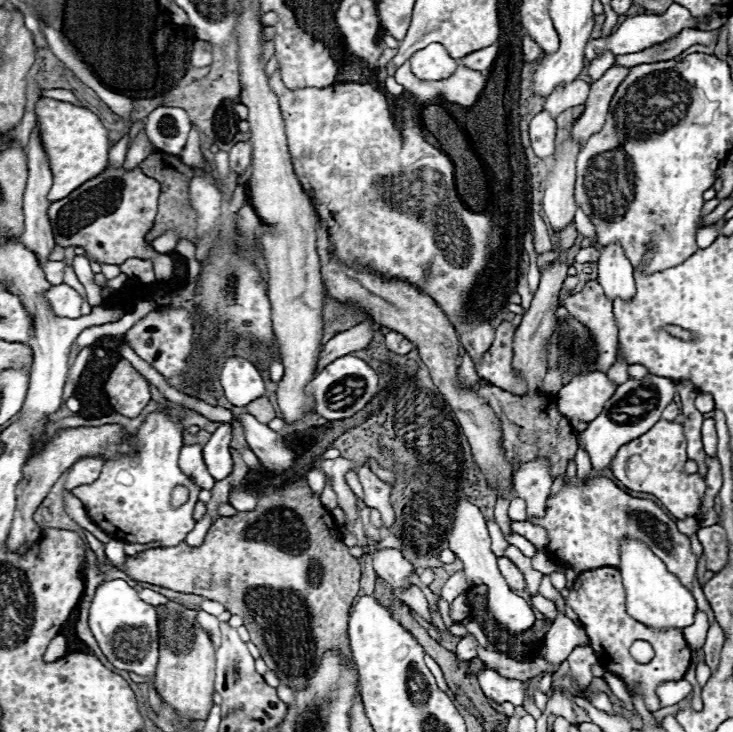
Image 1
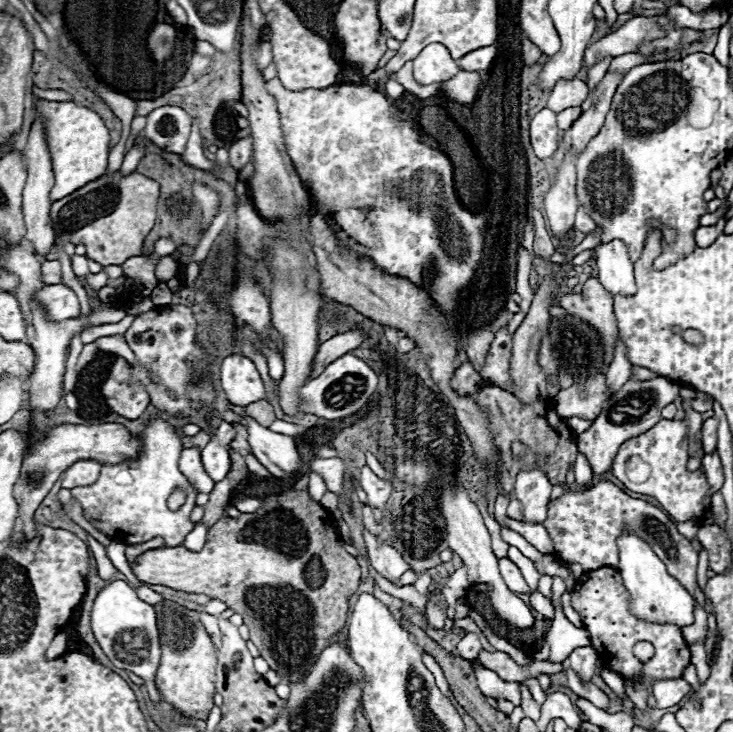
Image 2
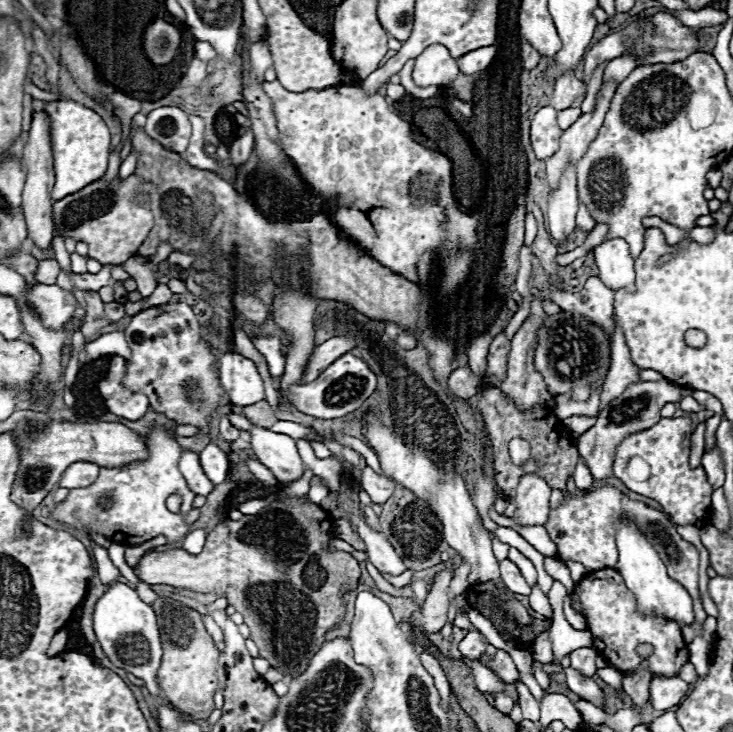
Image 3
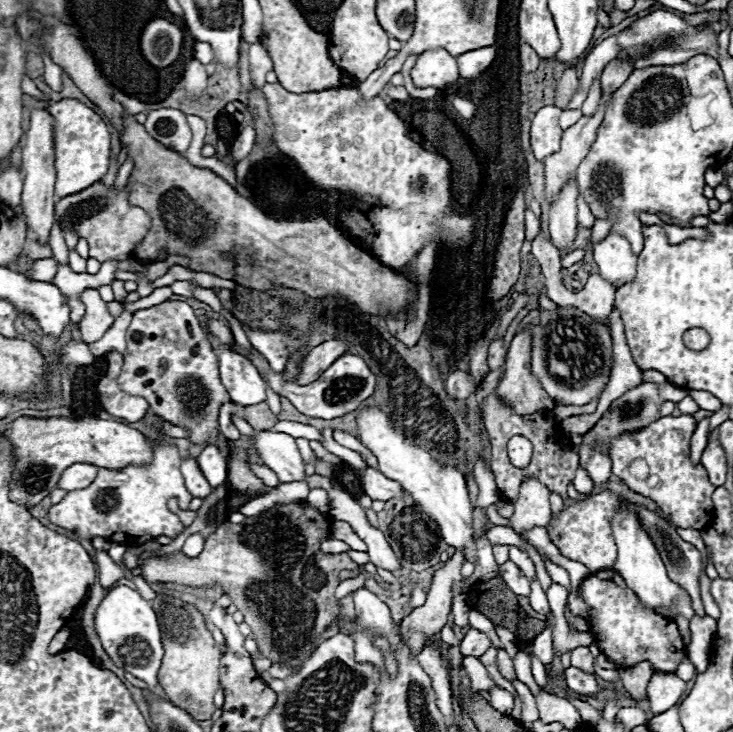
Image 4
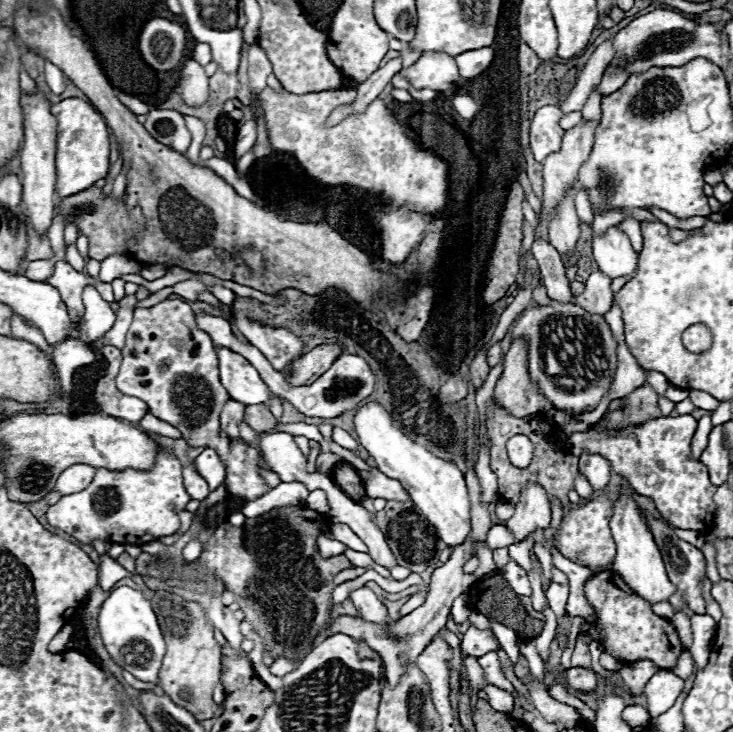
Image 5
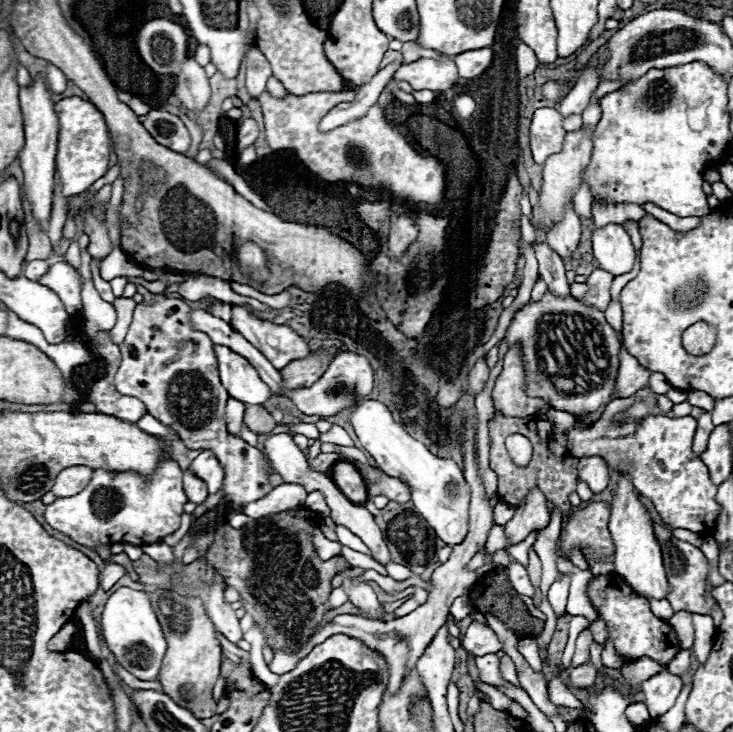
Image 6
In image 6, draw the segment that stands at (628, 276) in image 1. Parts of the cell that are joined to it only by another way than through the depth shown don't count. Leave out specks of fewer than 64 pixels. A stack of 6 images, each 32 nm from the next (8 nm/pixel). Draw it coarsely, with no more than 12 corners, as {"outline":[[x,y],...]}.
{"outline":[[622,224],[592,232],[594,258],[614,276],[634,266]]}

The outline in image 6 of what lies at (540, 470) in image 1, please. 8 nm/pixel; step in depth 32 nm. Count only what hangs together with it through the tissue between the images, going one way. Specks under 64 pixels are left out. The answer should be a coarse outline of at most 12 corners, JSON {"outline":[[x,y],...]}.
{"outline":[[530,492],[516,506],[504,532],[508,546],[550,522],[542,492]]}

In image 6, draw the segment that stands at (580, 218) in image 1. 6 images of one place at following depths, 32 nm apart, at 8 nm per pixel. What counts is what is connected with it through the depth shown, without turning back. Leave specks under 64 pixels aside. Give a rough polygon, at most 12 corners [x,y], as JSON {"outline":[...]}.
{"outline":[[582,184],[574,194],[574,210],[590,218],[592,194],[590,186]]}

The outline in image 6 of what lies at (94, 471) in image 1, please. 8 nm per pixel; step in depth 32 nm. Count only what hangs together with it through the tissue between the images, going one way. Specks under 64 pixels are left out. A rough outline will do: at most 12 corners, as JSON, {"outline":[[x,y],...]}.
{"outline":[[64,468],[52,486],[60,496],[74,496],[88,484],[92,468]]}

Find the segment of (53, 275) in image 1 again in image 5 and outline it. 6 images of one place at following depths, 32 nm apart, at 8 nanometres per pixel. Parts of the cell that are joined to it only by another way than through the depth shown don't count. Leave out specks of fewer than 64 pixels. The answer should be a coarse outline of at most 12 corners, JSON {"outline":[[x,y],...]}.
{"outline":[[54,260],[28,262],[24,272],[30,280],[46,280]]}

